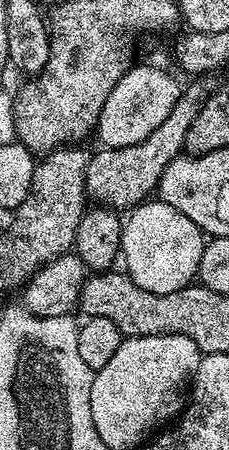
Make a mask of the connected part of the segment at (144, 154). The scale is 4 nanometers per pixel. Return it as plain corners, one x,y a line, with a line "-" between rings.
195,79
192,81
195,82
188,89
186,86
180,92
173,111
169,111
165,123
161,123
161,127
157,127
157,131
153,131
153,135
149,135
136,145
116,149
103,147
100,148
100,153
97,151
91,153
91,161
85,171
87,180
85,193
90,200
91,197
95,200
92,202
116,211
127,211
136,205
142,205
158,190
159,180
165,167
174,157
180,156
184,152
187,132
191,130
193,119
197,119
201,107
209,96
209,88
207,89
206,83
203,82
206,80

